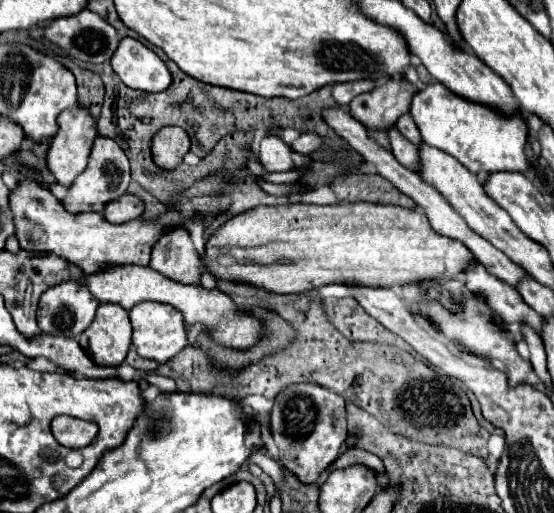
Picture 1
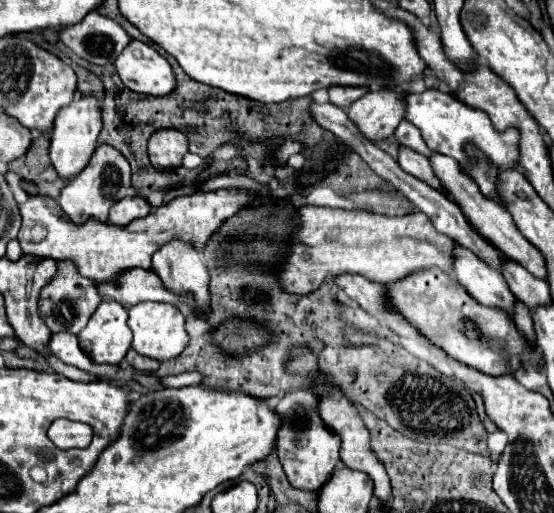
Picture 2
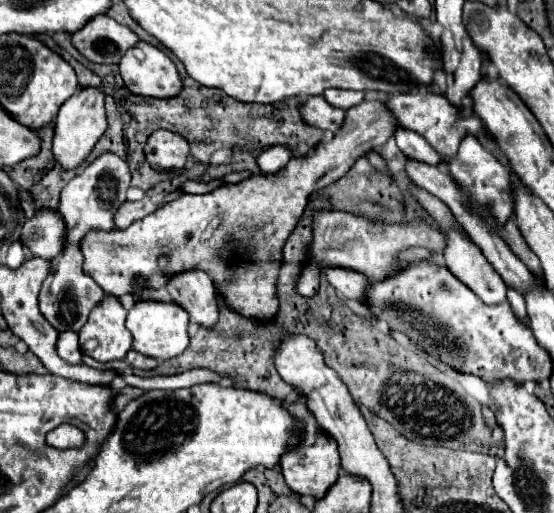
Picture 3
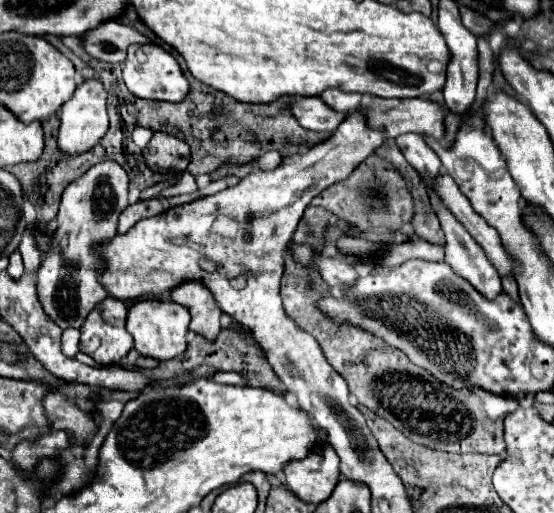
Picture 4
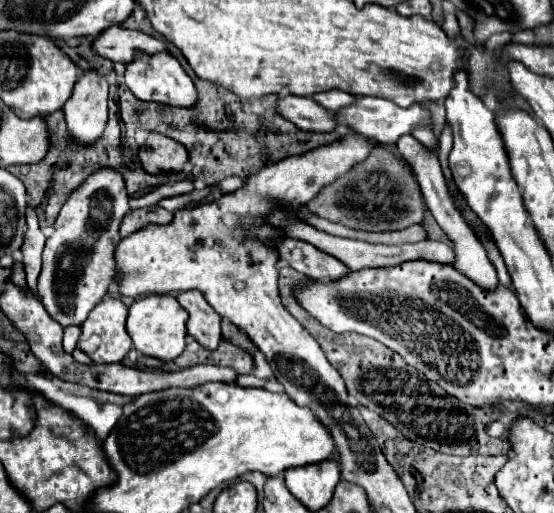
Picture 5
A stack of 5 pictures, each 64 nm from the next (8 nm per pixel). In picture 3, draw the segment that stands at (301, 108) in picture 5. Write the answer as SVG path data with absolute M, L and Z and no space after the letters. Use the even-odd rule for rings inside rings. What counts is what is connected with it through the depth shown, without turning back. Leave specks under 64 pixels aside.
M310 96L302 104L302 118L314 128L330 130L334 134L344 126L344 110L332 108L322 96Z

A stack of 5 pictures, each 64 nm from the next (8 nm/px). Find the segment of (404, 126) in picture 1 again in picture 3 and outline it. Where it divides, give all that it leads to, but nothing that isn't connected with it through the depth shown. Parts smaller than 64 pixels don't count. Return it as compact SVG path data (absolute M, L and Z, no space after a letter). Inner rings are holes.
M398 128L396 130L396 144L398 148L408 156L408 158L416 158L422 162L428 162L432 166L436 166L440 162L440 154L418 134L412 132L408 128Z

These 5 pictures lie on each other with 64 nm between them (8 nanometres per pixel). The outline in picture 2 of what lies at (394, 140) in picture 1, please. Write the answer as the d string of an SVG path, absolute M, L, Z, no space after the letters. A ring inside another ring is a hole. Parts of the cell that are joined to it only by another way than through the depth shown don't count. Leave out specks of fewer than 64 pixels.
M398 144L398 164L400 164L406 172L410 172L412 176L428 182L430 186L434 186L436 190L442 192L442 186L440 186L440 182L436 180L436 176L434 176L434 172L432 172L426 156L420 156L418 152L412 152L412 148L404 148L402 144Z

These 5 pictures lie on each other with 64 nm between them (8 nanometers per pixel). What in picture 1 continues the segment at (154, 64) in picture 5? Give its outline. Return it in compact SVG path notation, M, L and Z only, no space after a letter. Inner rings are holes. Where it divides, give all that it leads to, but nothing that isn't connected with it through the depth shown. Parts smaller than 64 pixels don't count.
M134 38L120 40L120 48L116 48L110 64L120 80L134 90L162 92L172 82L166 64Z

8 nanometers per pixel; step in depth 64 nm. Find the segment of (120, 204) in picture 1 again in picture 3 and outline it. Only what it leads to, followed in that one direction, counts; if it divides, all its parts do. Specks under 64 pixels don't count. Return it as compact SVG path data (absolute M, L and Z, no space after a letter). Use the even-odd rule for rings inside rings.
M144 196L142 200L138 202L130 202L126 200L118 210L116 210L116 216L114 216L114 224L116 228L128 228L134 220L140 220L148 214L152 214L156 210L156 206L150 202L148 196Z

